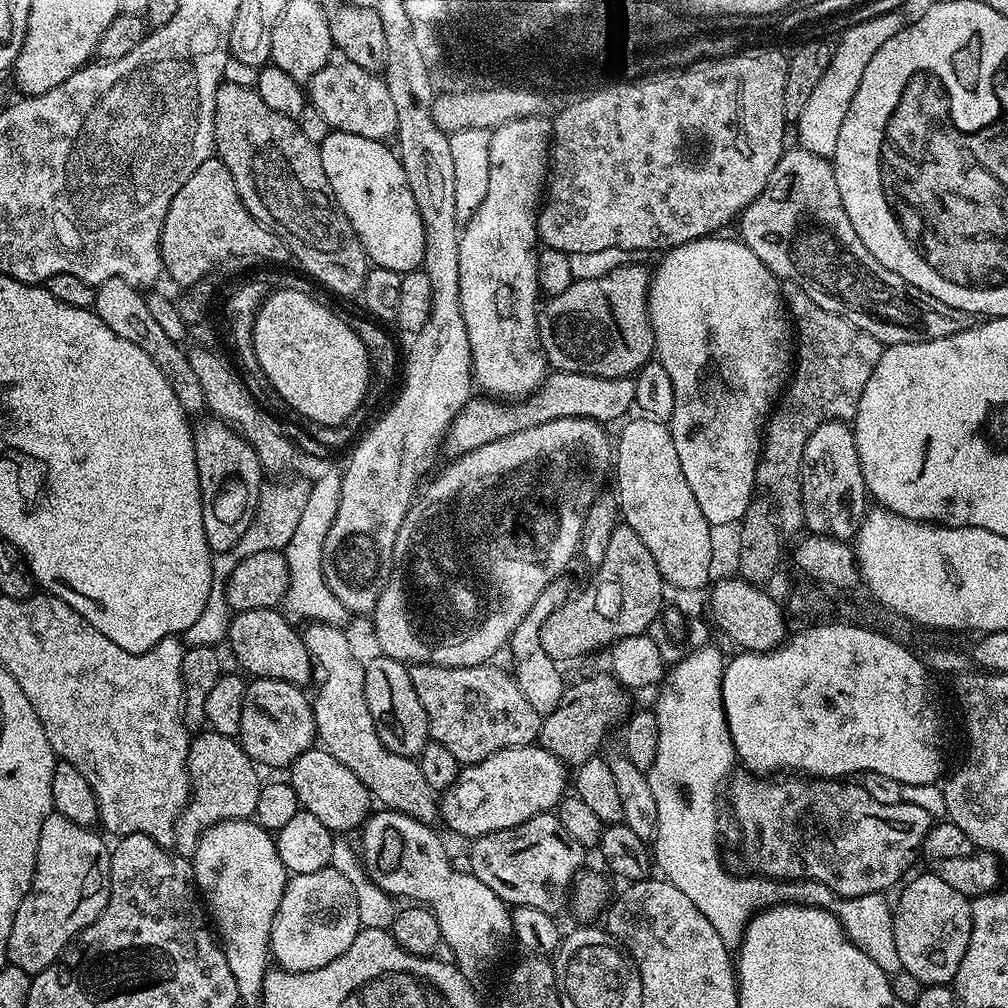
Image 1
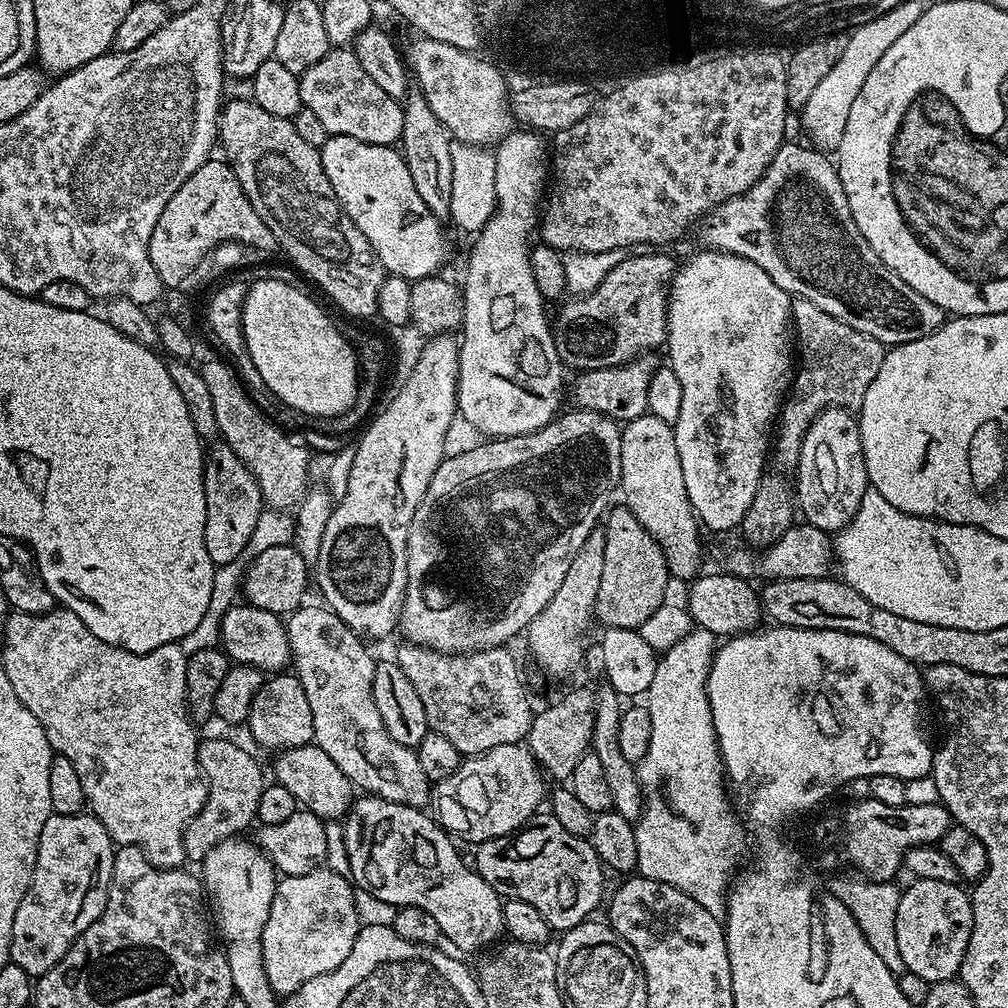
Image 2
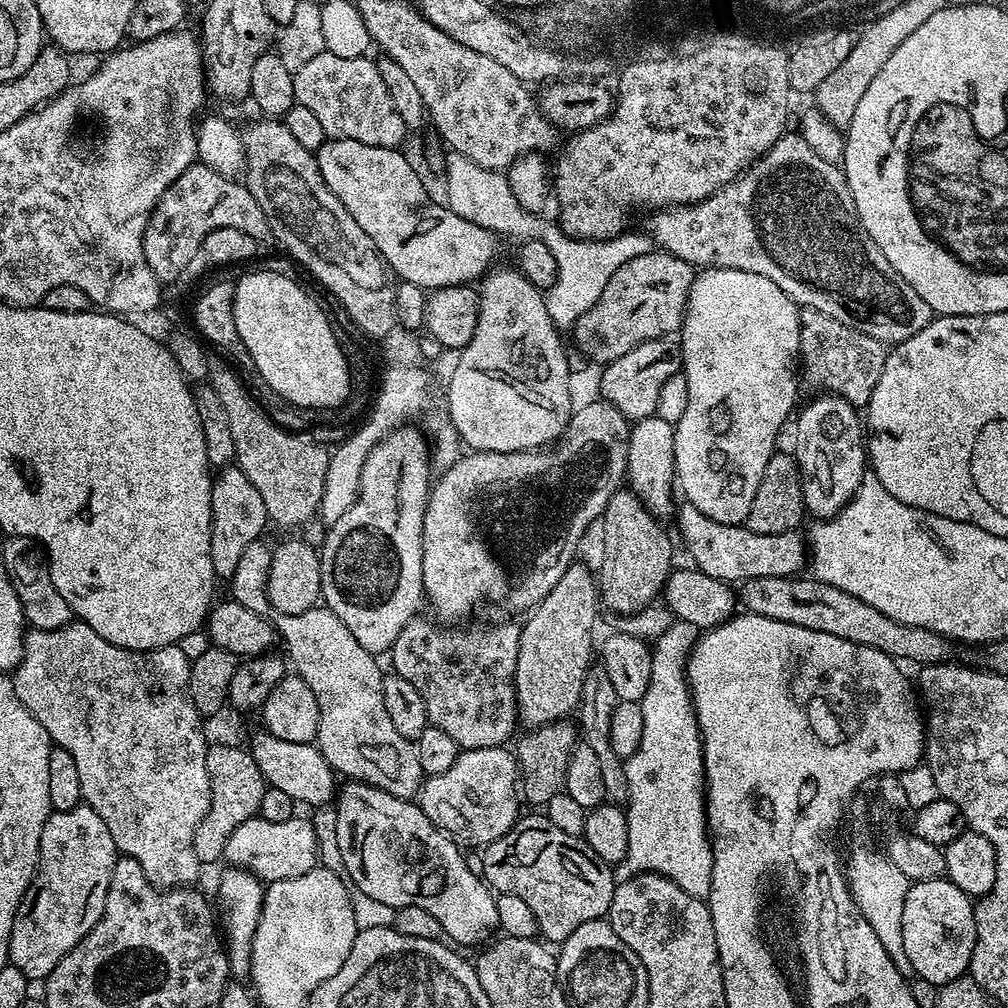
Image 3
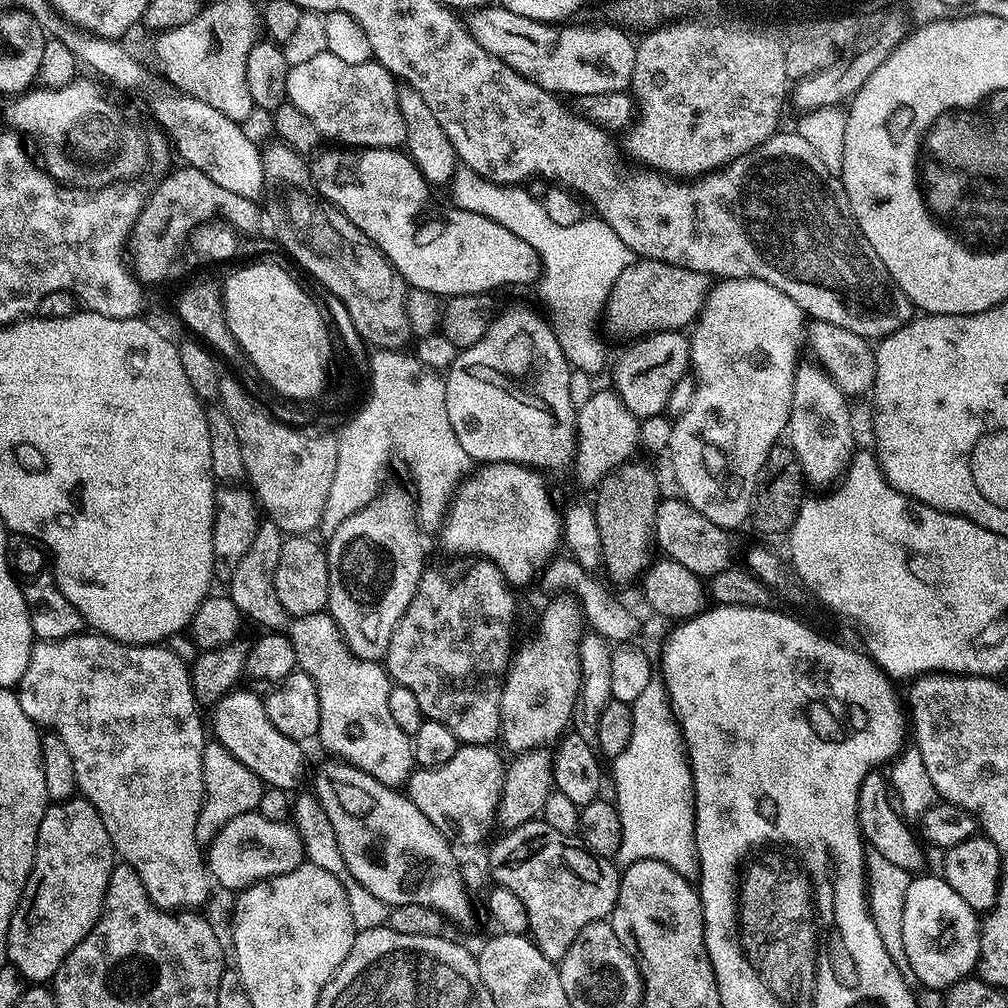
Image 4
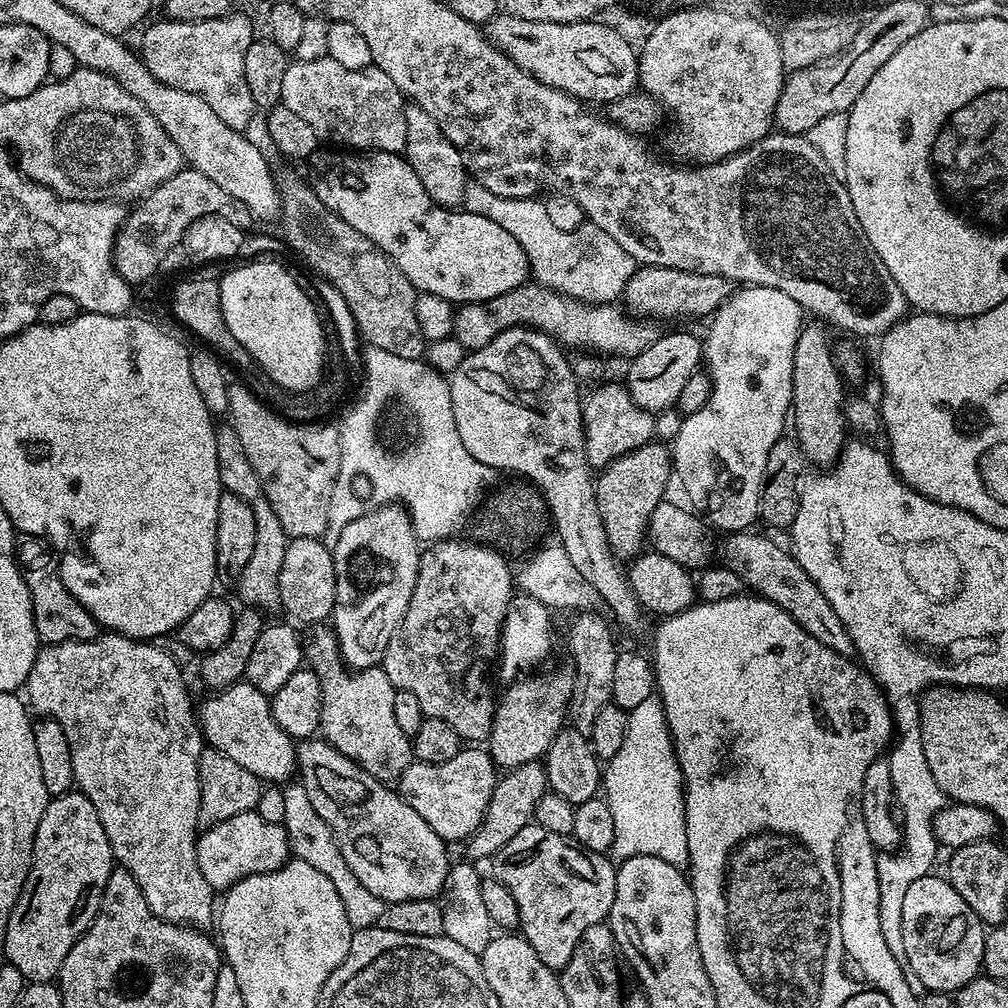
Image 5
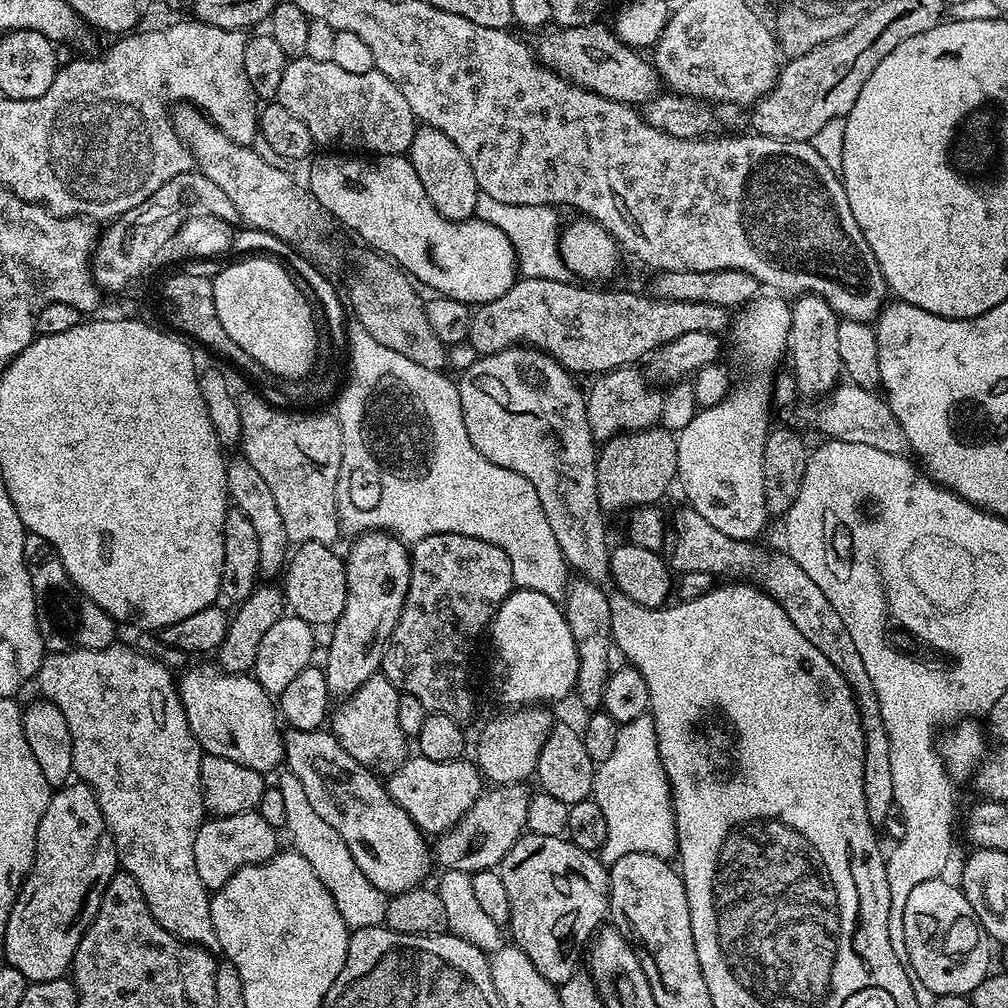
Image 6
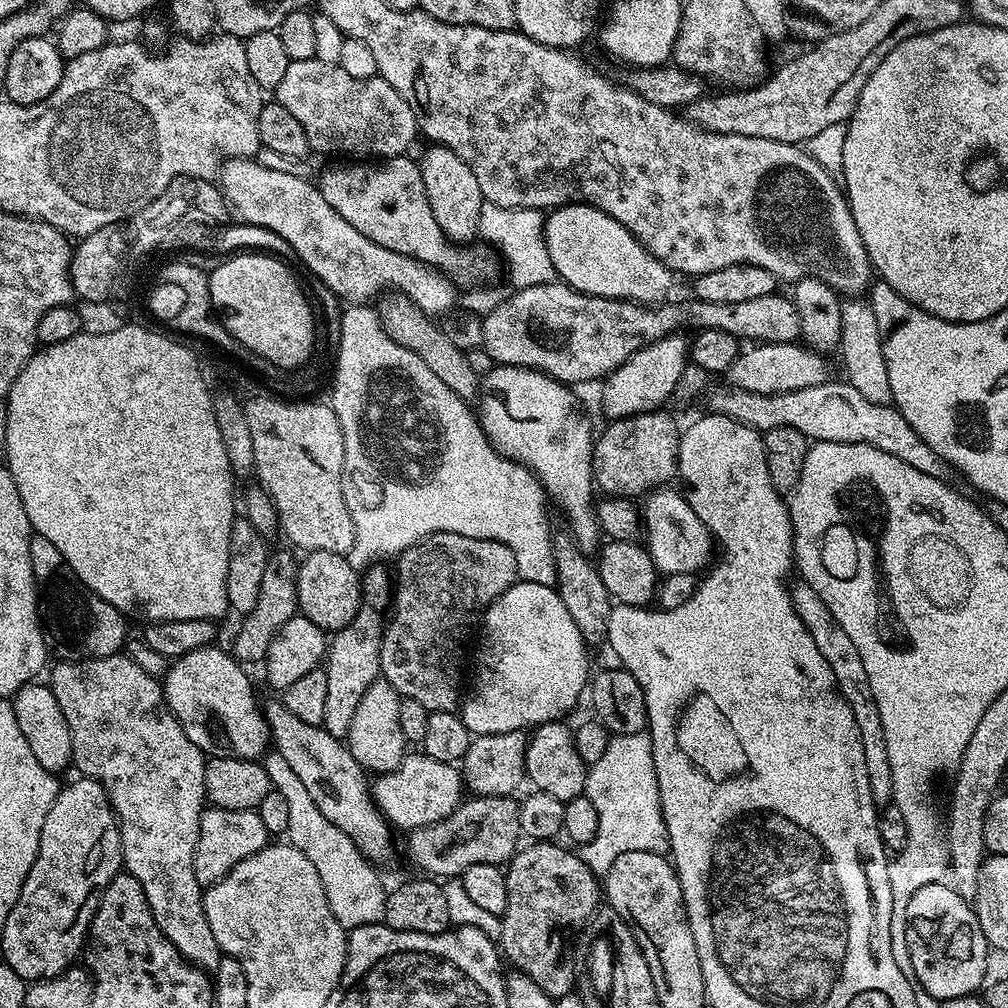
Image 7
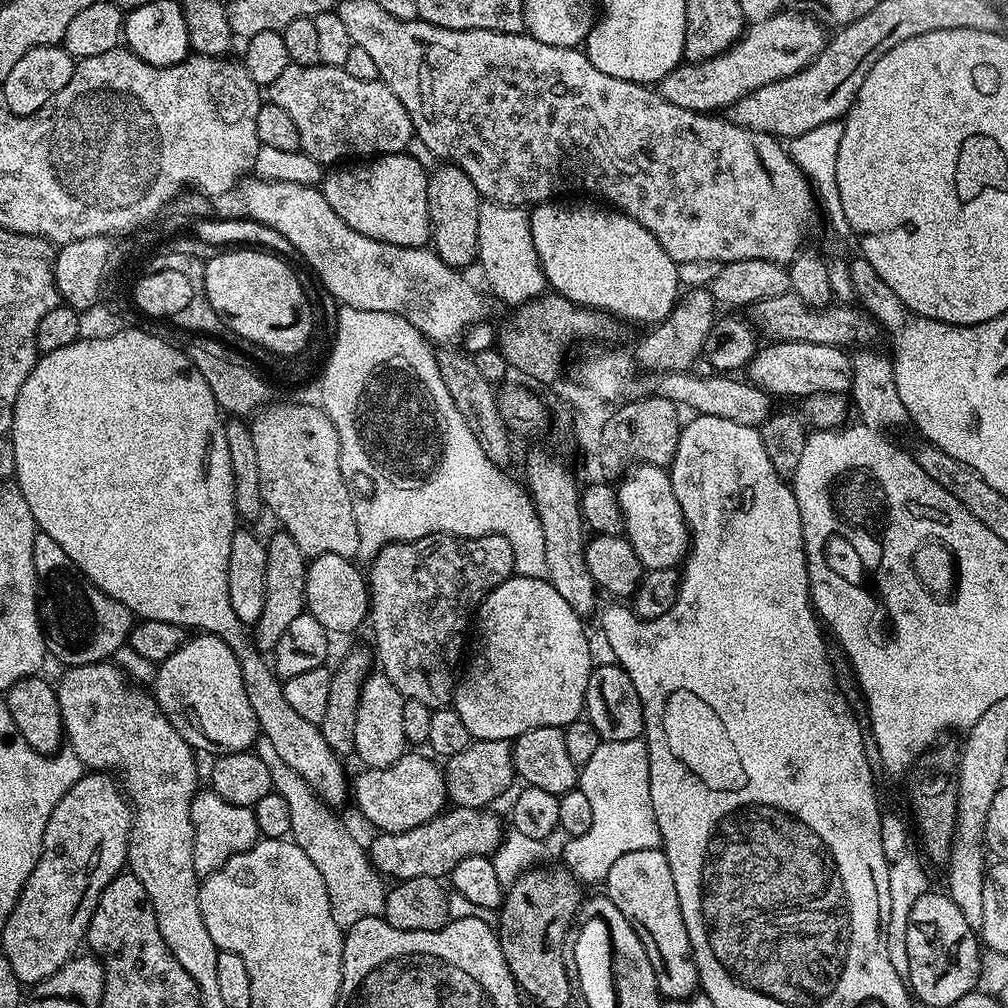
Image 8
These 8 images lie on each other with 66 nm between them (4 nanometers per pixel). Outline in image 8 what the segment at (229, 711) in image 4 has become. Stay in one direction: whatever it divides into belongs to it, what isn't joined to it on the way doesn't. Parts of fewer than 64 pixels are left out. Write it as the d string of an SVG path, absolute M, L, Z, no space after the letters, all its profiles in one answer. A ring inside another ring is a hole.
M193 636L155 669L158 706L193 750L212 752L213 757L249 751L256 743L258 729L250 698L246 698L245 665L240 665L237 649L222 638Z

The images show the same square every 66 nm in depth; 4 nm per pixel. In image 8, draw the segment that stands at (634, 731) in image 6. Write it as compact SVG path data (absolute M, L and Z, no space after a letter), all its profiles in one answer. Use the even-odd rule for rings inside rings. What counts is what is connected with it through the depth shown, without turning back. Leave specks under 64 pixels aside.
M643 739L627 740L626 742L614 742L606 740L600 743L598 750L594 750L594 754L590 758L590 762L586 762L578 772L578 787L582 790L582 794L586 794L586 799L590 802L590 830L586 830L586 834L574 836L565 839L564 844L564 860L563 867L567 868L581 885L596 884L607 881L610 874L610 866L614 862L618 862L618 858L622 858L622 854L630 854L630 850L650 850L651 848L660 848L660 831L658 830L658 822L654 818L654 802L650 802L650 762L648 761L648 746Z

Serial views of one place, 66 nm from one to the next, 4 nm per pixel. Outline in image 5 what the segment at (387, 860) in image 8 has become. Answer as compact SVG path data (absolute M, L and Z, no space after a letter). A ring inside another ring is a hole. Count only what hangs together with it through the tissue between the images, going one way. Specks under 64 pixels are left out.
M531 760L522 766L511 769L505 778L497 779L496 789L490 798L490 806L484 814L484 822L480 825L479 830L466 841L466 847L473 861L481 862L487 858L495 857L496 853L518 834L527 824L533 823L538 798L542 798L544 792L549 791L548 775L544 773L544 766L540 760Z

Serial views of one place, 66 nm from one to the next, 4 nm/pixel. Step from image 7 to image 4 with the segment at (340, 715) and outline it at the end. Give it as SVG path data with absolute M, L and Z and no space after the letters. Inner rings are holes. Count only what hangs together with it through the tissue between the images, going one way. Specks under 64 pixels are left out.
M384 488L362 510L350 514L350 518L338 526L334 535L327 537L330 586L326 611L336 621L344 640L358 658L380 662L387 657L396 624L406 614L416 593L420 575L426 571L424 540L420 537L420 532L422 533L422 525L418 519L418 505L413 493L404 488Z

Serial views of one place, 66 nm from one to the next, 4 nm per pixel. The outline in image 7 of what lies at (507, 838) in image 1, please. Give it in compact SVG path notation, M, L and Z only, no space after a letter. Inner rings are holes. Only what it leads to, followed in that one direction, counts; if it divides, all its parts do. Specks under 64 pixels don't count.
M532 842L527 846L529 848L521 847L516 855L508 861L506 865L506 875L508 877L508 905L504 911L504 915L500 917L501 922L501 936L498 939L498 947L502 953L503 959L508 960L513 965L511 966L517 972L524 972L534 982L538 984L546 993L546 995L559 998L562 996L573 995L576 984L576 964L572 961L572 956L568 953L568 939L587 922L592 916L592 911L596 908L596 903L601 903L602 900L602 884L601 881L592 873L590 866L586 866L586 862L575 851L567 852L564 848L559 848L559 843L556 842Z

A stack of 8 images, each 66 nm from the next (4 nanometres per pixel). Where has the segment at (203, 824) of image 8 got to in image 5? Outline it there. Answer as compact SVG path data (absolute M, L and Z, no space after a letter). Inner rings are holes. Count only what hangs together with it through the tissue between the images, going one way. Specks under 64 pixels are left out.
M254 810L246 814L234 814L234 818L226 818L226 822L218 822L199 833L196 853L202 878L210 882L213 890L227 890L242 878L273 872L287 864L290 859L288 831L283 824L266 822L266 818Z

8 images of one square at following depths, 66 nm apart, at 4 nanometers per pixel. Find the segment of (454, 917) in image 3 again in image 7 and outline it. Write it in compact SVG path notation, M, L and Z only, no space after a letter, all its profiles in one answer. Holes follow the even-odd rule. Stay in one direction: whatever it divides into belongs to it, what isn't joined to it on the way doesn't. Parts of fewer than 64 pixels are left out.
M283 699L264 700L262 704L264 721L268 723L268 735L271 747L294 769L294 774L302 781L310 798L314 798L314 806L342 830L342 834L350 834L354 846L373 864L383 865L383 860L392 856L393 829L388 819L381 814L372 796L369 777L366 770L350 754L347 743L343 739L332 736L319 724L307 724L297 718L291 710L286 710Z

